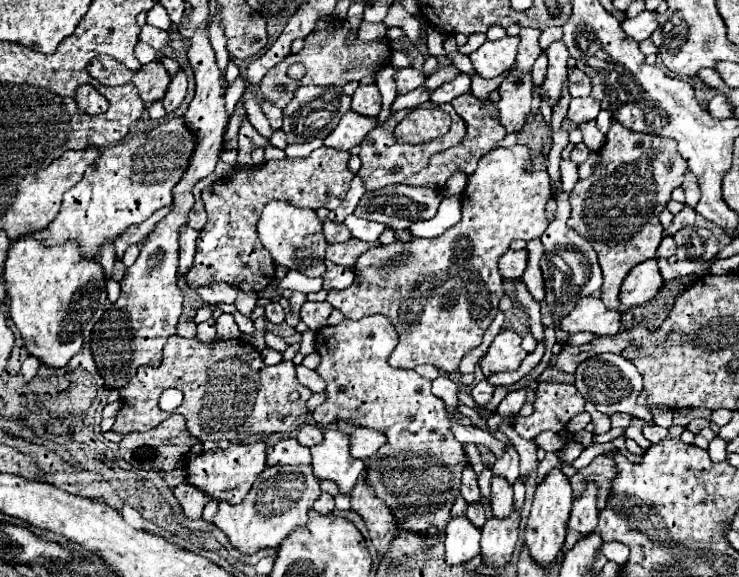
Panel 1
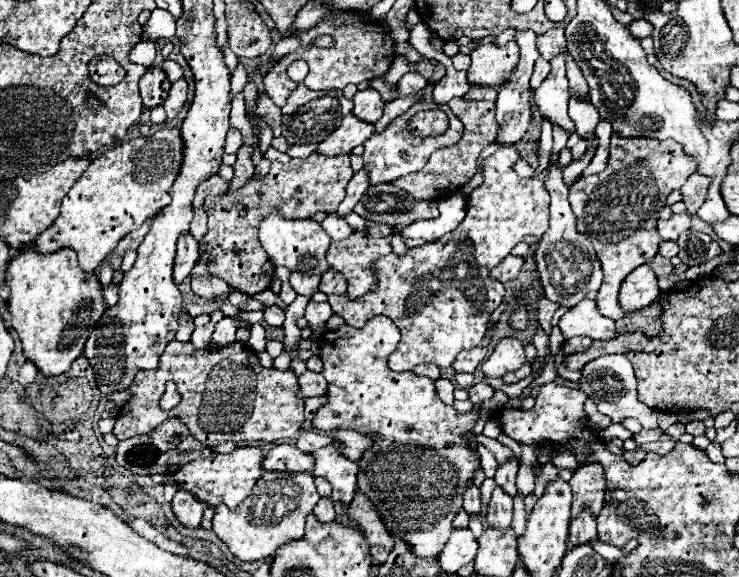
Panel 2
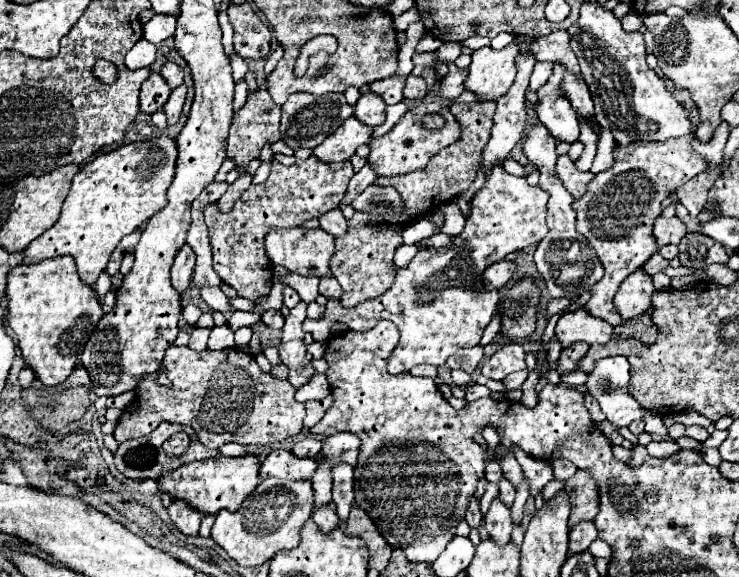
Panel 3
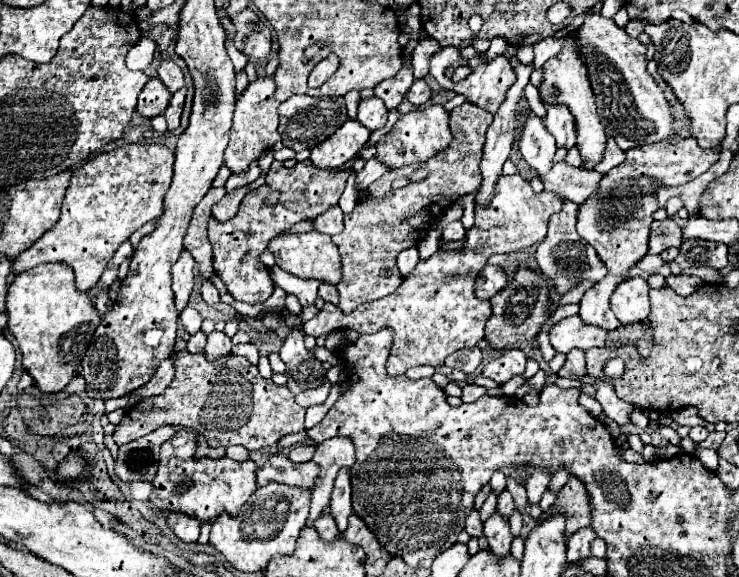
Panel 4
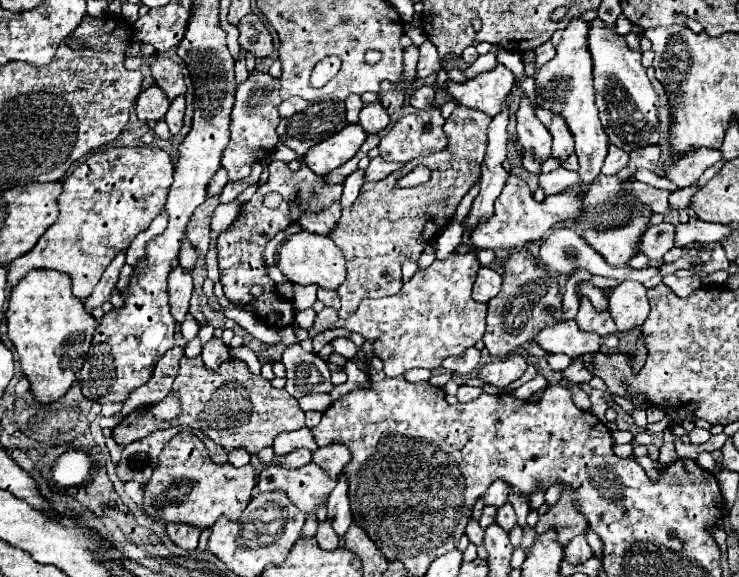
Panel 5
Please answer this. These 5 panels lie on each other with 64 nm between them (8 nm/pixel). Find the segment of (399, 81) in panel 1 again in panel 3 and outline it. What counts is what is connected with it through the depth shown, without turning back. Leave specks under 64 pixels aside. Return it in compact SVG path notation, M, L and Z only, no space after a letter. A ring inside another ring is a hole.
M406 76L404 98L422 98L426 94L426 82L422 76Z

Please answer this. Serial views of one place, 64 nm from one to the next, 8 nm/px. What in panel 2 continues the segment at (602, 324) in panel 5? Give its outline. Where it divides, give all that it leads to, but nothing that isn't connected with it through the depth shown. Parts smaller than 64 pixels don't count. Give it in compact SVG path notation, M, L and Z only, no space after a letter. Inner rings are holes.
M612 134L608 166L594 176L584 176L570 186L570 204L576 214L576 228L588 236L598 260L602 262L604 282L598 290L596 304L600 312L612 320L624 316L618 304L618 290L622 280L640 264L650 262L660 246L658 212L666 206L666 196L680 188L690 174L696 172L696 162L684 156L674 140L652 138L624 138Z

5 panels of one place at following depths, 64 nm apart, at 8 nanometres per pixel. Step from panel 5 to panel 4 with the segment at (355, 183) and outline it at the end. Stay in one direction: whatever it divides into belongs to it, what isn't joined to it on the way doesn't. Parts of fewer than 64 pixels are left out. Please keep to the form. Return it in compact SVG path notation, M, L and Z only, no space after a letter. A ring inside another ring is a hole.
M354 174L350 176L350 182L346 184L346 190L344 190L344 194L342 194L340 202L338 202L338 206L342 208L344 214L350 214L354 210L354 206L356 206L356 190L352 188L352 180L354 180Z

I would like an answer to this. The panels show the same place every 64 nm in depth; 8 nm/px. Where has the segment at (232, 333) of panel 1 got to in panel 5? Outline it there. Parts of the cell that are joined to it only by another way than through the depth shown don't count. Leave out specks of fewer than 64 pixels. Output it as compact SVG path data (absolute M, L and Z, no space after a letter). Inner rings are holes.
M210 338L204 348L202 348L202 360L206 364L206 368L216 370L224 360L230 358L230 346L224 344L222 338Z

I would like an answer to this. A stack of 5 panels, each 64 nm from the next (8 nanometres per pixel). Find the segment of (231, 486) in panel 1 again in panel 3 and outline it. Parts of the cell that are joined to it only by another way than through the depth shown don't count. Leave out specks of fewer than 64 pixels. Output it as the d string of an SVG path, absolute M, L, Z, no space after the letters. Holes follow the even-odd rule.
M252 454L238 458L216 456L200 462L190 462L160 476L160 492L168 492L172 498L182 498L192 508L204 514L216 514L220 508L226 508L230 512L238 510L242 502L256 490L258 484L260 484L260 460L258 456Z

